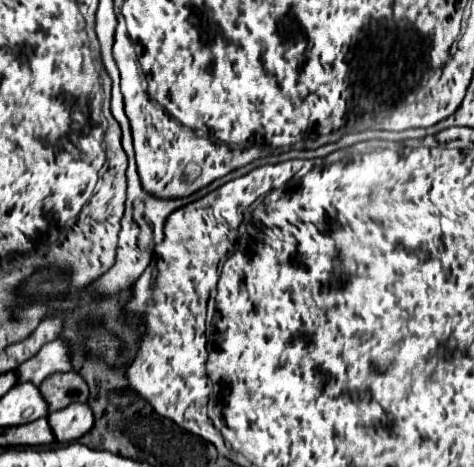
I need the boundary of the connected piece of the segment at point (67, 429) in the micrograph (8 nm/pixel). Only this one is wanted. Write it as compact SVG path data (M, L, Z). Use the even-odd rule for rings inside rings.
M72 403L56 413L50 413L46 419L58 443L76 441L80 435L92 429L92 421L94 421L92 411L84 403Z

